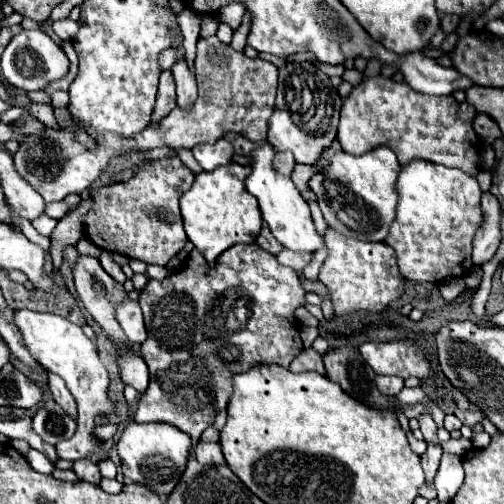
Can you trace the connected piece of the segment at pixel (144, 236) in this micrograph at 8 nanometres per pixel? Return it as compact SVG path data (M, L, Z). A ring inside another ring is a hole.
M178 156L154 160L146 164L128 182L116 182L104 188L92 188L92 210L82 220L84 236L106 252L116 252L146 264L166 266L180 248L188 242L182 228L178 200L194 182L194 174L180 162Z

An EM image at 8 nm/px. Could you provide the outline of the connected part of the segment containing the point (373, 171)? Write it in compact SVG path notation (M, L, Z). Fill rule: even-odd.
M386 146L374 148L374 152L366 152L362 156L338 152L332 156L328 170L310 180L310 188L316 192L318 206L330 228L358 240L382 242L388 236L388 228L396 216L398 174L398 158Z

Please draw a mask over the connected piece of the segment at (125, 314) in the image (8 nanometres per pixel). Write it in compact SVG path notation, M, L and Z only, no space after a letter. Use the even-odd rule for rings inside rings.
M126 296L124 304L120 304L120 308L116 310L116 314L118 314L118 320L120 320L120 326L122 326L124 334L134 344L142 344L146 340L146 328L144 328L140 306Z

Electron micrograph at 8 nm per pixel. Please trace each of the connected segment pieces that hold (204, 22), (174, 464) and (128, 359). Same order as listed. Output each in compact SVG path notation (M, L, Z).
M203 15L200 25L200 37L205 38L216 35L219 23L218 19L214 16Z
M130 420L118 440L118 454L122 460L122 474L138 484L152 488L158 494L170 494L186 470L190 456L190 440L172 424L164 422L134 422Z
M120 352L118 362L120 362L120 376L122 376L124 384L136 388L138 392L144 392L144 388L148 388L148 380L150 380L146 362L136 352Z

